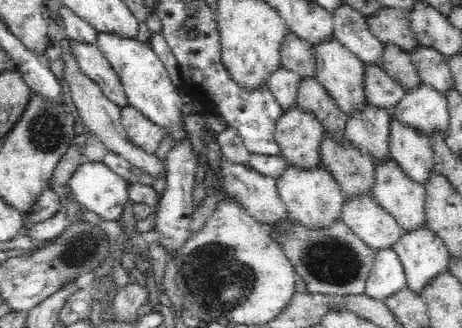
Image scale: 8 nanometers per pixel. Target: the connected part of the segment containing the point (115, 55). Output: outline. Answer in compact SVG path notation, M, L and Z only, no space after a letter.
M97 32L96 46L103 56L107 58L112 69L118 74L123 90L127 95L129 106L136 108L136 111L150 120L150 123L160 128L164 135L172 137L172 146L184 141L188 134L184 129L184 118L181 106L186 101L181 88L172 84L164 64L150 46L144 45L135 38L125 36L114 36Z

